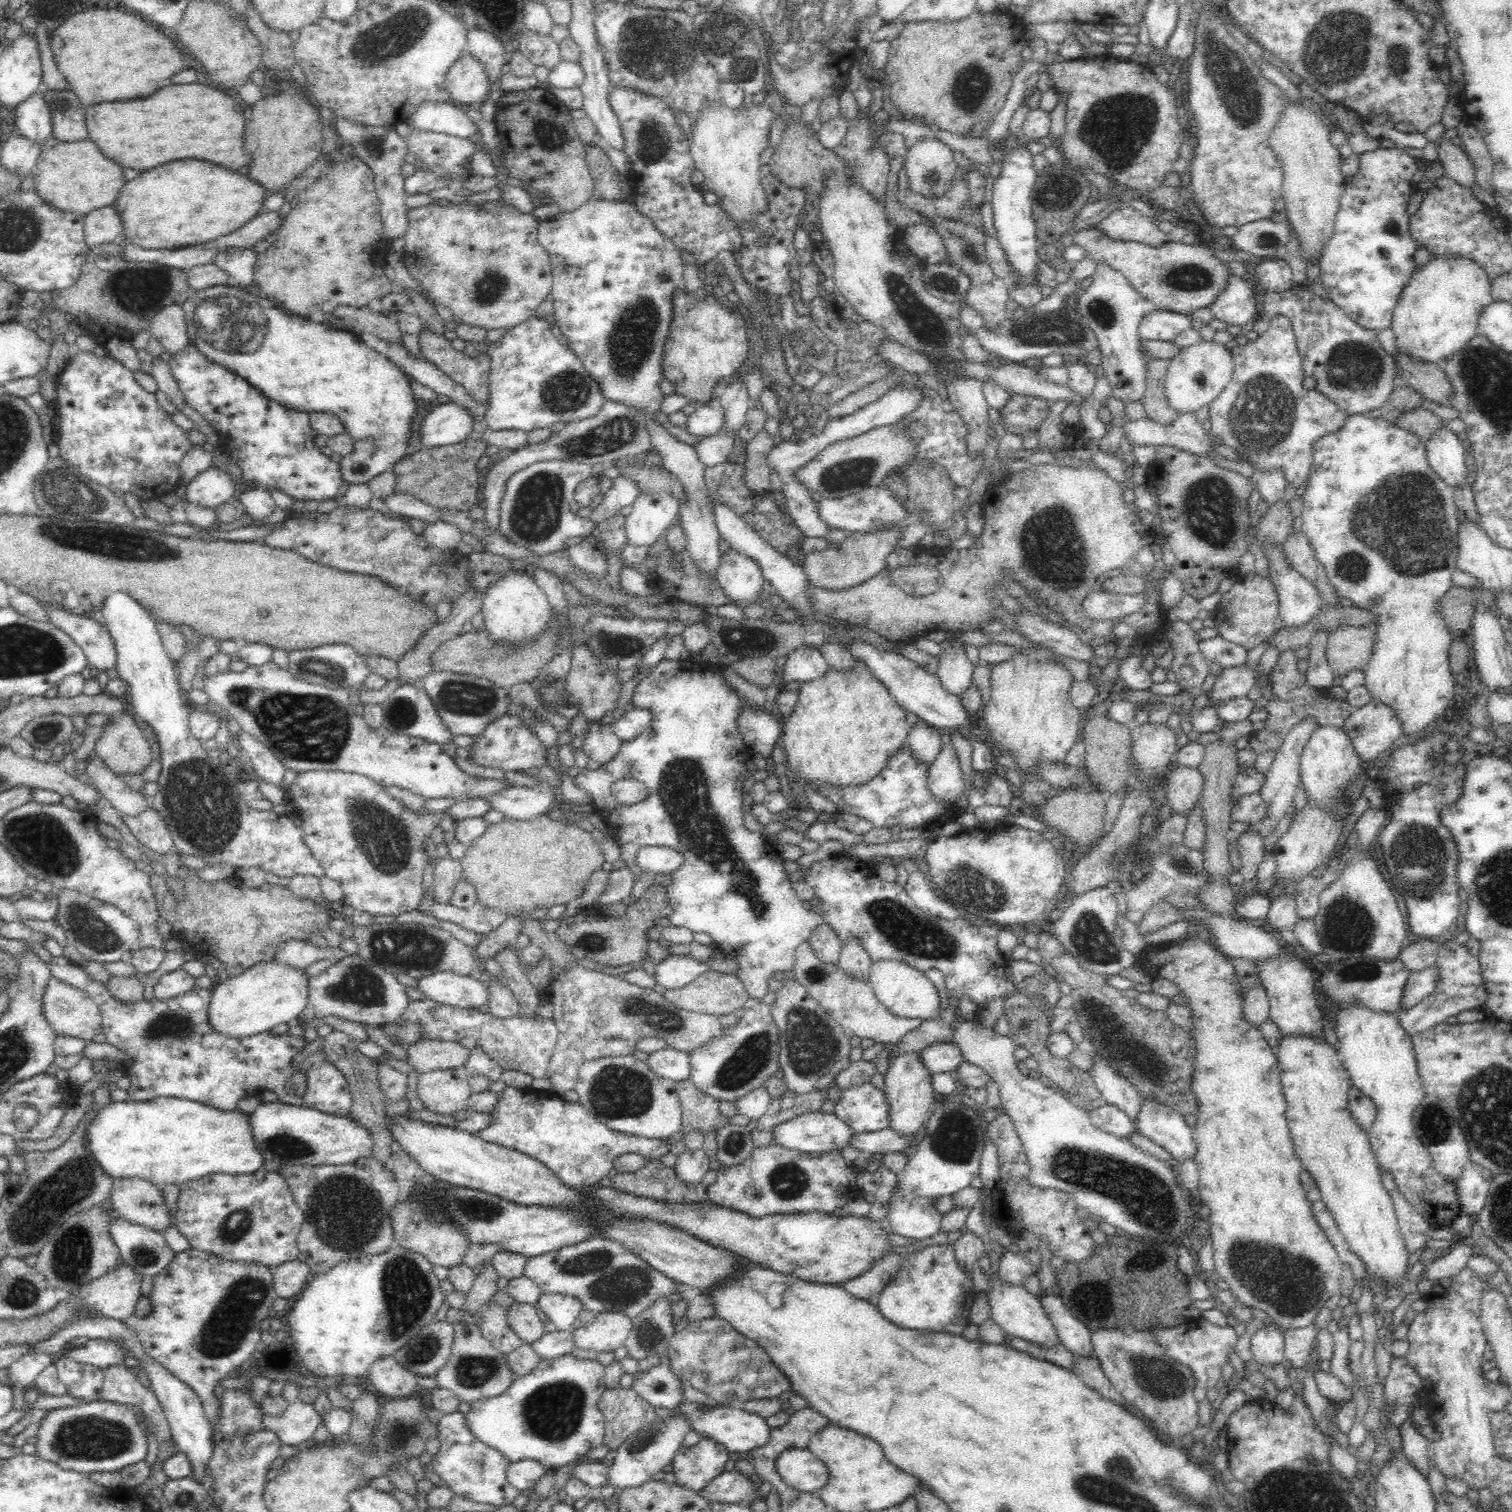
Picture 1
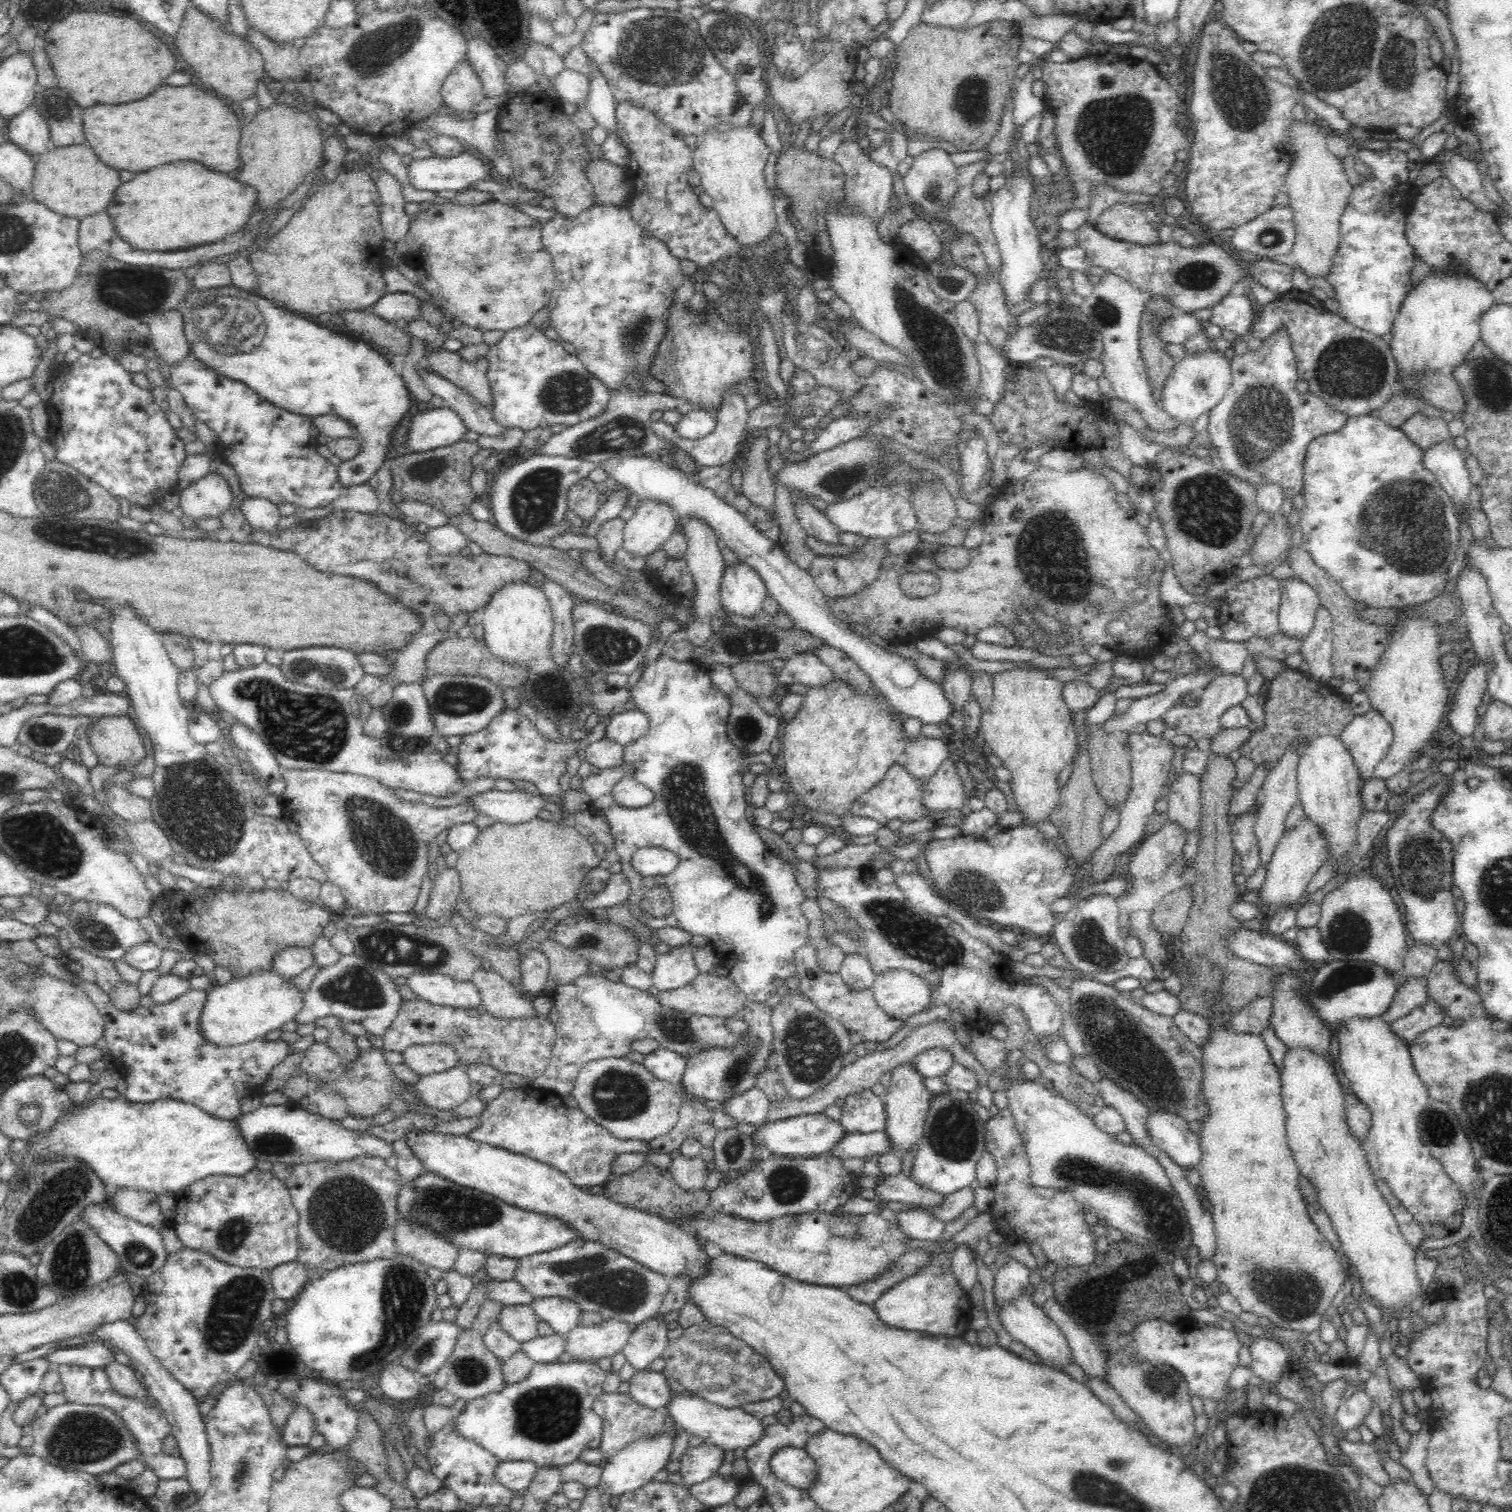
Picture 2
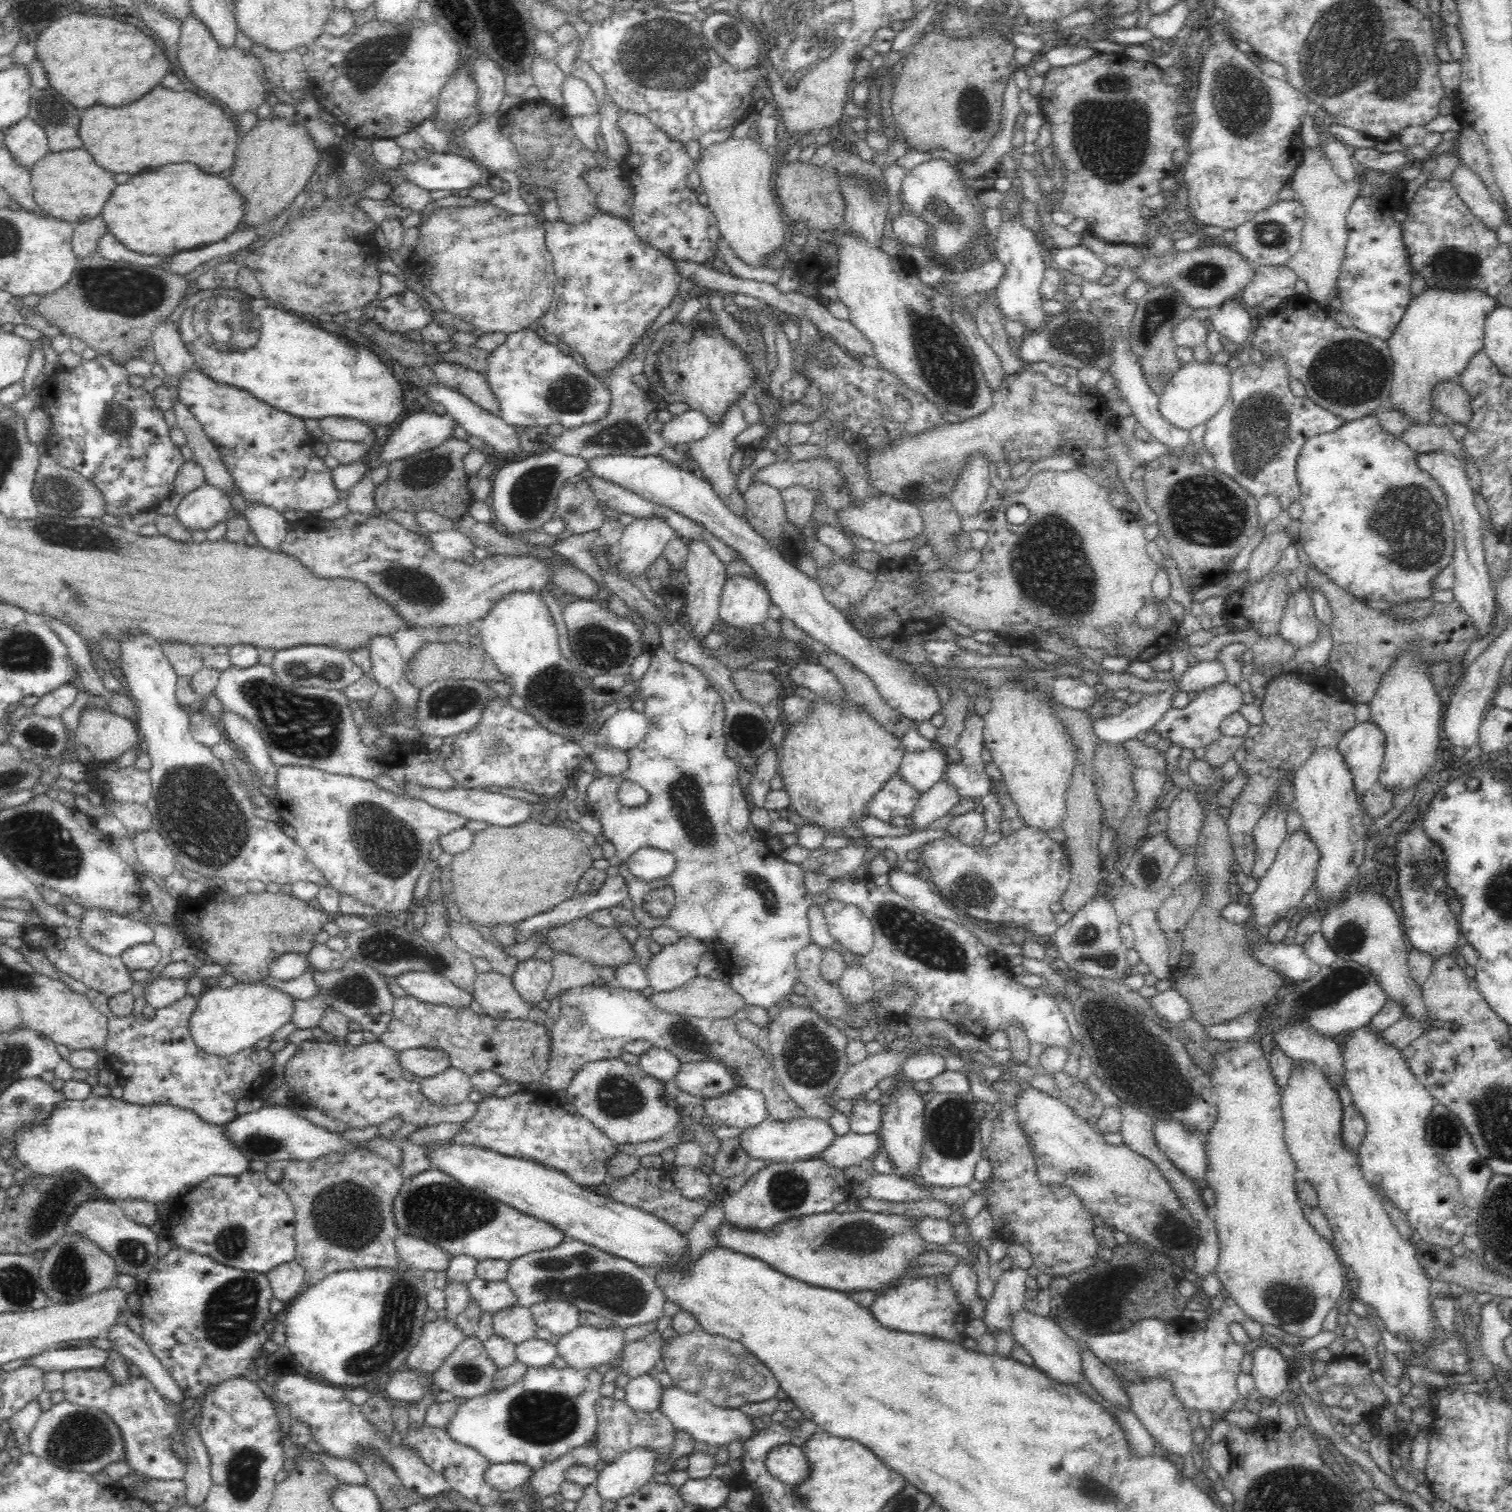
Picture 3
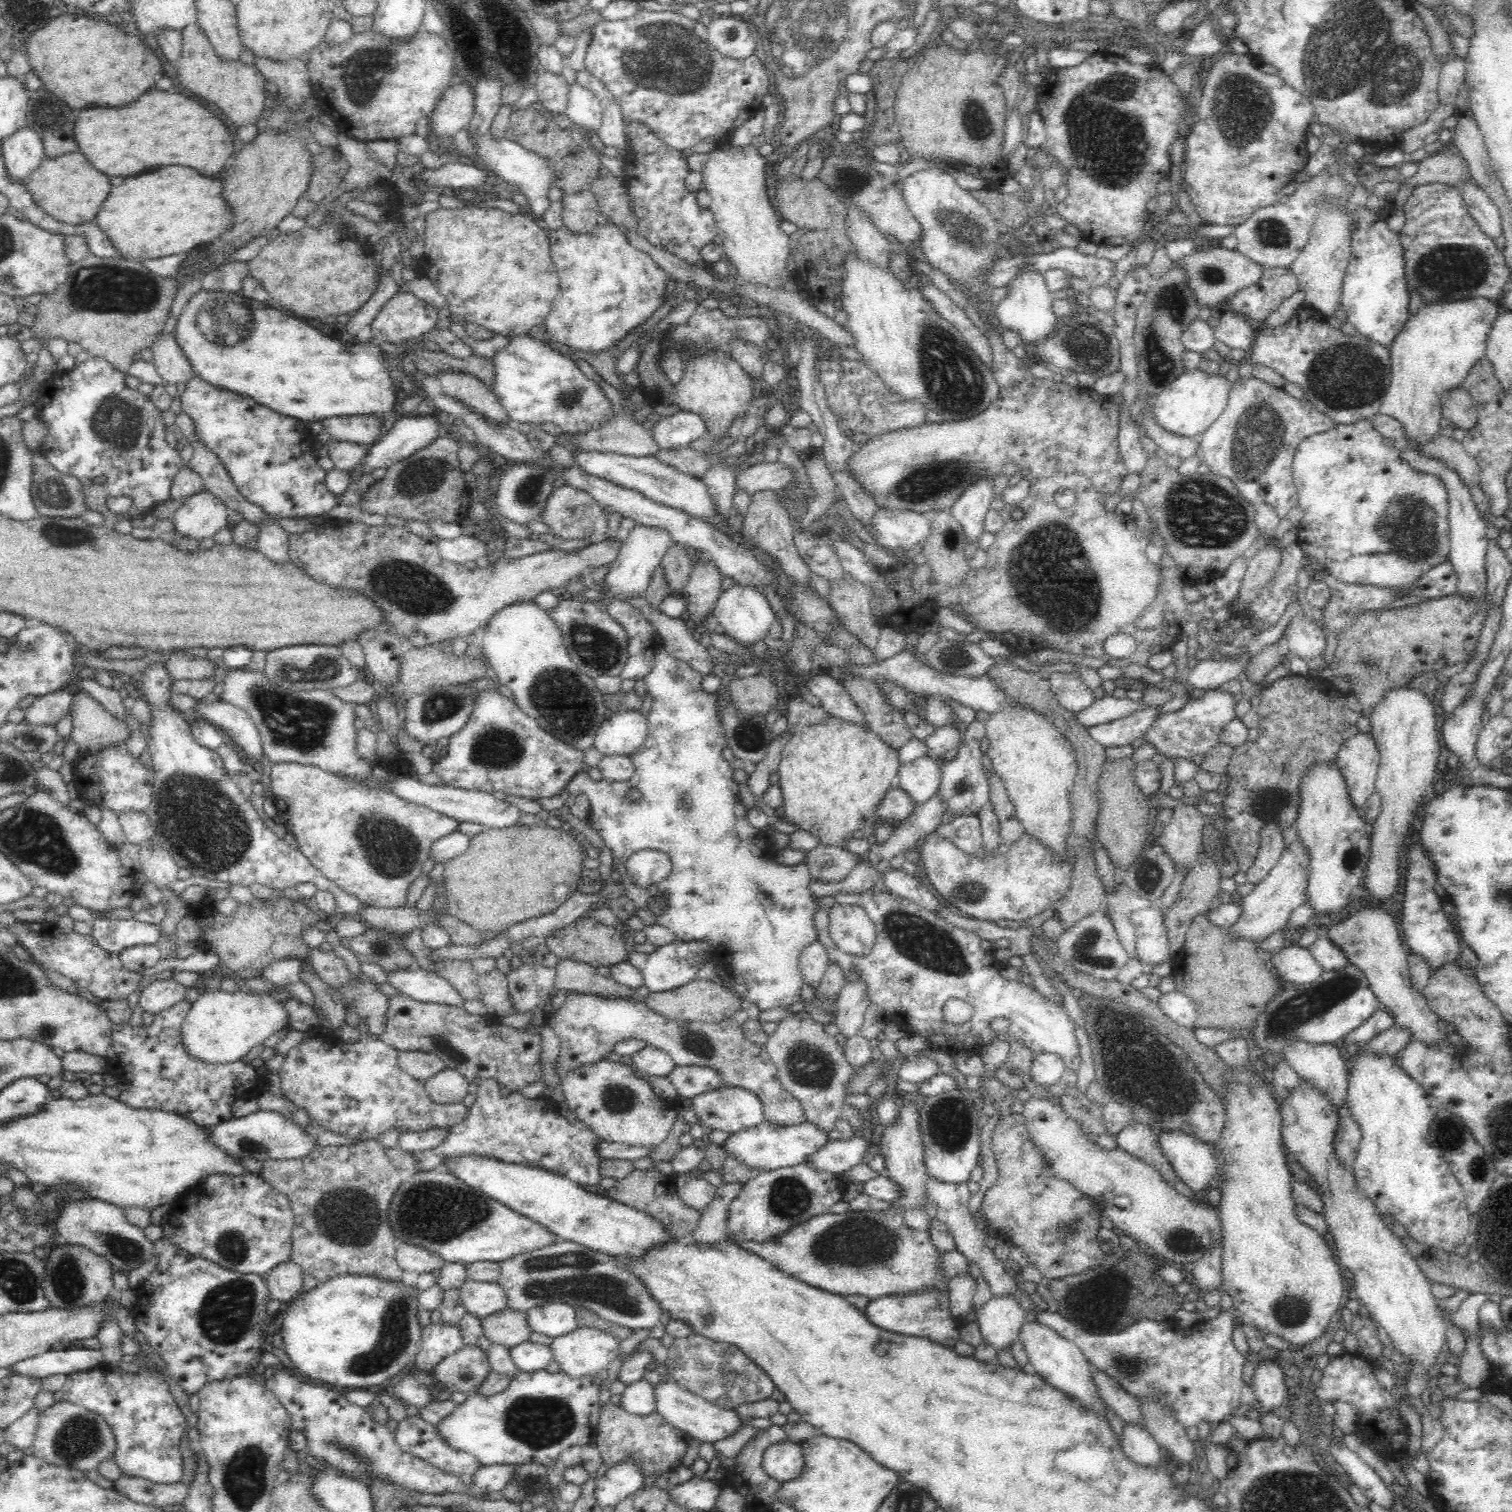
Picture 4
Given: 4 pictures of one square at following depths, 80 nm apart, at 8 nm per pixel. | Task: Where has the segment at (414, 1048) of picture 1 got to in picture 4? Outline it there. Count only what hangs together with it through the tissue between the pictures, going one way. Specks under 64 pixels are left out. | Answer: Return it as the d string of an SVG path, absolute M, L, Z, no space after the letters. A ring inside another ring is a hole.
M397 1051L399 1067L419 1082L424 1082L440 1070L444 1061L438 1055L420 1051Z

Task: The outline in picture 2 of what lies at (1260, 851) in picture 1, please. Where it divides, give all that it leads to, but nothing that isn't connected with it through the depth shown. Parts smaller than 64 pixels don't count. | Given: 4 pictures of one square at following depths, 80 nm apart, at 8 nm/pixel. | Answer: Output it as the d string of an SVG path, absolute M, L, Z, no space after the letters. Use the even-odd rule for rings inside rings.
M1259 805L1248 812L1240 812L1236 820L1230 823L1231 838L1235 853L1242 858L1242 872L1245 877L1254 875L1260 866L1258 846L1253 833L1257 816L1259 815Z

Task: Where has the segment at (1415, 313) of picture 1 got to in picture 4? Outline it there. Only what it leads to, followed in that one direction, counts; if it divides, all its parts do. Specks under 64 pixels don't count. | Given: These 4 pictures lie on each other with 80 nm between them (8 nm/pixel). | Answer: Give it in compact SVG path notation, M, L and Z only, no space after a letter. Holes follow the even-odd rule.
M1462 299L1457 301L1436 301L1424 303L1422 308L1404 323L1400 333L1392 341L1391 354L1391 384L1383 399L1380 415L1390 416L1400 422L1404 435L1398 440L1401 447L1412 447L1421 451L1428 442L1434 442L1441 435L1442 396L1464 386L1470 370L1476 362L1485 358L1487 338L1497 314L1503 307L1497 299Z

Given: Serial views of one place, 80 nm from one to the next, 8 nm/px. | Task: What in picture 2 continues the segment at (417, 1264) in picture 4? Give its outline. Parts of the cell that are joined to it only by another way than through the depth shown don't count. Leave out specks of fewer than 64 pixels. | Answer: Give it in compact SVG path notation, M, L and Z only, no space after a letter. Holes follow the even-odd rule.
M397 1219L395 1247L398 1253L442 1272L452 1269L460 1251L460 1247L448 1243L438 1233L402 1219Z

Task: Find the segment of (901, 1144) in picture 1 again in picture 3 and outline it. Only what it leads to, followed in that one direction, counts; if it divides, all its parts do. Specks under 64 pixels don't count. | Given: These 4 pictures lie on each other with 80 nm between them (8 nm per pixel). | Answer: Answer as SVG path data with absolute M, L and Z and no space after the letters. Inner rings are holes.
M850 1132L846 1136L836 1137L818 1154L830 1167L846 1169L854 1164L860 1165L863 1160L872 1158L881 1151L881 1140L877 1134L855 1134Z

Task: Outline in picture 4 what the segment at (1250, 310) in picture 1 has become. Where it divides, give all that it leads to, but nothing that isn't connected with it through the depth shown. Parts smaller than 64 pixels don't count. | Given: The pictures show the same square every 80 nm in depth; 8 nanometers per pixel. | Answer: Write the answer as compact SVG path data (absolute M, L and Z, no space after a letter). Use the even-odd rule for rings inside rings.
M1224 309L1213 319L1213 327L1215 340L1229 346L1230 350L1234 348L1250 353L1257 332L1246 317Z

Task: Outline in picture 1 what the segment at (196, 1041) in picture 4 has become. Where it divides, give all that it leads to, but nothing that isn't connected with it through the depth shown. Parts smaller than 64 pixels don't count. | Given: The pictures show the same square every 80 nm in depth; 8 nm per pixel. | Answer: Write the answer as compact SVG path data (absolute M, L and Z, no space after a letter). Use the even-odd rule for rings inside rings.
M272 960L252 965L241 973L212 990L206 1019L216 1033L242 1038L269 1032L274 1026L297 1018L306 1008L309 978L304 975L304 969L292 969Z

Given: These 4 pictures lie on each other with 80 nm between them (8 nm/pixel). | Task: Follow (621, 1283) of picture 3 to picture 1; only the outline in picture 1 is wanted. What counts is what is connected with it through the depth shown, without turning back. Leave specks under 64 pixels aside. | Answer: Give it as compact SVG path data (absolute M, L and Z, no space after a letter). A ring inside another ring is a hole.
M598 1236L550 1253L530 1256L522 1275L538 1285L540 1294L574 1296L582 1303L583 1310L596 1314L616 1311L630 1320L638 1318L643 1310L649 1309L660 1297L674 1292L678 1286L682 1291L686 1288L663 1272L654 1270L624 1245Z

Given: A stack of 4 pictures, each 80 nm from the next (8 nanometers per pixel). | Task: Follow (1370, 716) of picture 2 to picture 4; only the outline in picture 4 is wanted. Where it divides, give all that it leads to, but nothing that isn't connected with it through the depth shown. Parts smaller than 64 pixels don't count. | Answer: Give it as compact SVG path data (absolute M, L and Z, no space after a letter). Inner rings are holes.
M1356 733L1338 751L1336 767L1346 781L1346 791L1354 809L1360 812L1363 812L1362 806L1375 792L1379 760L1380 753L1371 733Z

